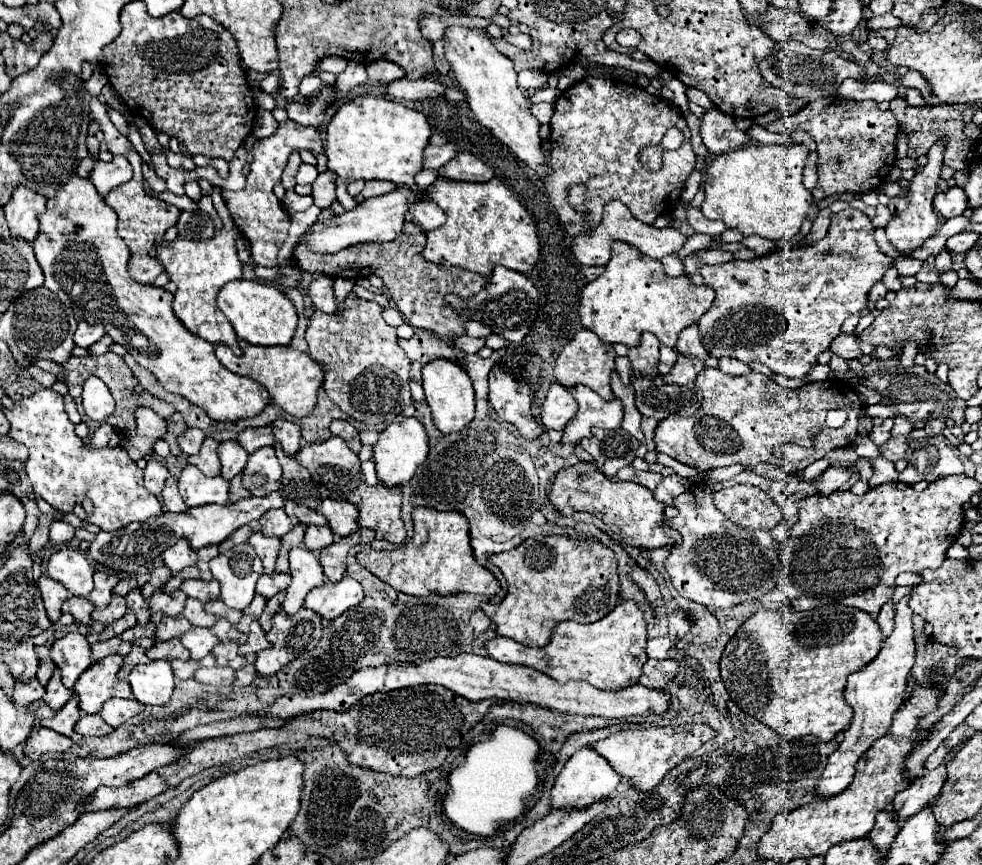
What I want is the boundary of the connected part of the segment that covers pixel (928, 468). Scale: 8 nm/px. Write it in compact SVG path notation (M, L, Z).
M938 437L914 439L906 451L908 467L900 473L898 481L918 483L918 481L936 481L944 475L964 473L964 465L956 451Z

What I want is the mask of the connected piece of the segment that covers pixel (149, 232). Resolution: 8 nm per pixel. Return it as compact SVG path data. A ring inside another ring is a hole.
M142 167L134 171L134 177L128 183L116 187L116 191L110 191L104 199L106 199L106 205L110 205L118 213L118 235L124 239L124 243L132 251L130 275L140 283L154 283L154 279L164 271L164 265L160 259L150 257L150 249L154 247L156 239L162 239L166 229L178 221L180 211L174 205L146 193Z

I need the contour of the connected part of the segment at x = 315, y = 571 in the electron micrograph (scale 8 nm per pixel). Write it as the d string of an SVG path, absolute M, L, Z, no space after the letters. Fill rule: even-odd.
M294 547L290 551L290 575L292 583L286 589L286 599L282 601L282 609L288 615L296 613L304 605L304 597L310 589L326 581L320 561L314 557L310 549L304 547Z

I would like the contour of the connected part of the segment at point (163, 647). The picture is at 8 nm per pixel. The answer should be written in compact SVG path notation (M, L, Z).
M172 637L168 641L156 641L154 647L150 647L146 651L146 655L150 659L166 659L166 661L170 661L170 659L182 659L182 661L186 661L186 659L190 659L190 653L180 643L180 637Z

